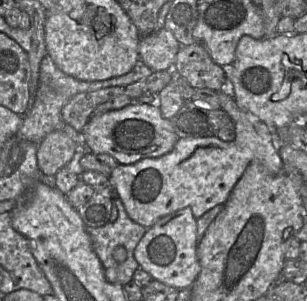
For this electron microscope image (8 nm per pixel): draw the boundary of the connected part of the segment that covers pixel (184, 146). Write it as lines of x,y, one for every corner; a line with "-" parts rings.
219,90
221,109
226,111
235,124
236,137
231,142
225,142
217,136
202,138
179,138
173,150
161,157
144,158
130,165
118,164
109,176
109,180
125,207
128,216
136,223
150,228
160,218
185,207
192,209
196,219
207,211
227,201
231,191
239,181
252,160
258,160
271,174
283,171
283,161
277,150
280,141
276,127
268,127
254,114
240,108
234,97

